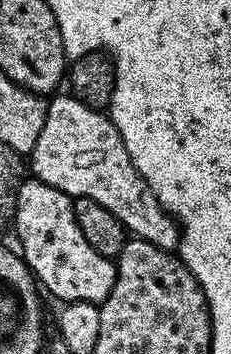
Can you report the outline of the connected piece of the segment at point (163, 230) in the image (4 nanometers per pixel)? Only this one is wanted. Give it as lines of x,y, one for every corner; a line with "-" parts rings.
68,92
55,93
47,101
44,127
40,130
33,152
28,156
28,166
37,181
46,183
71,198
94,199
98,204
103,204
104,208
108,208
122,222
131,235
148,240
167,252
177,249
180,241
177,221
163,209
152,188
148,187
147,181
136,172
135,165
128,156
128,150
124,147
123,138
107,113
88,108

